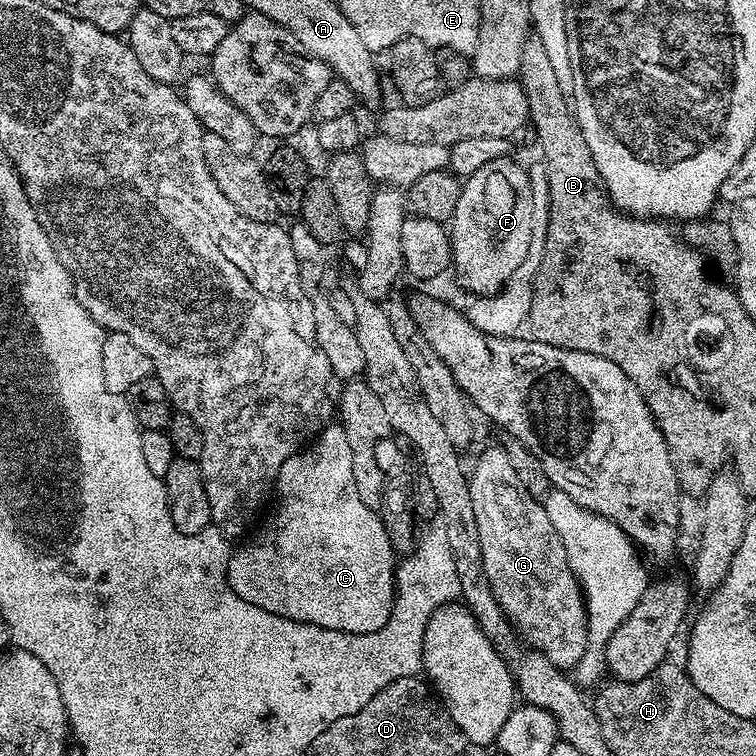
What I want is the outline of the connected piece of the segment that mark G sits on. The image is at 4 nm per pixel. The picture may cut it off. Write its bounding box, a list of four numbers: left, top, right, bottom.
[468,446,590,670]

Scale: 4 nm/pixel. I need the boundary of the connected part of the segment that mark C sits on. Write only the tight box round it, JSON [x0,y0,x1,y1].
[228,423,398,634]

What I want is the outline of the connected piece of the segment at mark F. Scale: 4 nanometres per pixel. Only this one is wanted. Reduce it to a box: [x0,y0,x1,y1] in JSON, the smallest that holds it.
[450,158,538,296]

